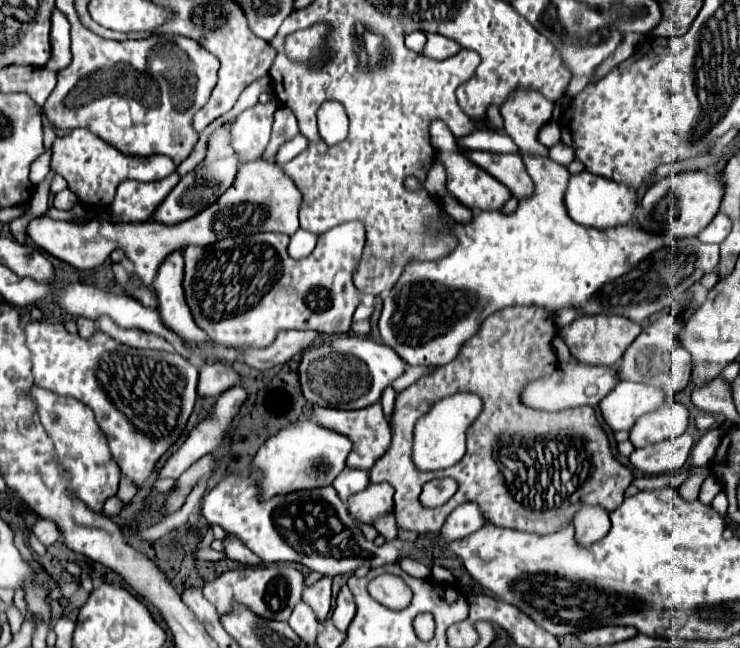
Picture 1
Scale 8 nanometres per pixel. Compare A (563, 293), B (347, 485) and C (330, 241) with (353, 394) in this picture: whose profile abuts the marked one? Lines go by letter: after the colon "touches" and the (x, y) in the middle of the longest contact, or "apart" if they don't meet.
A: touches (393, 350)
B: apart
C: touches (335, 333)

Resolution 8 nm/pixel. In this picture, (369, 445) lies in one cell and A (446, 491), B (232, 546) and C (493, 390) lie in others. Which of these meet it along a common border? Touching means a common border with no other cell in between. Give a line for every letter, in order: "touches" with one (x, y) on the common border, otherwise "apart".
A: apart
B: apart
C: touches (387, 449)

